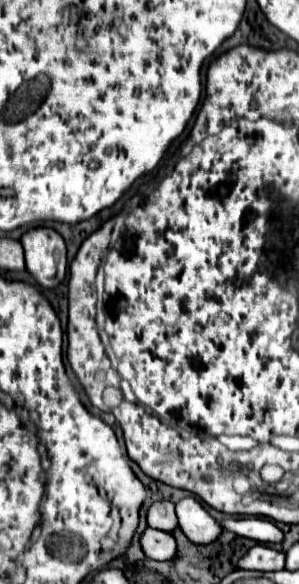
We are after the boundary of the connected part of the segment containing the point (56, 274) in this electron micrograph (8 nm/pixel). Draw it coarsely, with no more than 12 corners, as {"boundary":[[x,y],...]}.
{"boundary":[[51,227],[21,237],[25,267],[45,289],[65,279],[63,237]]}

